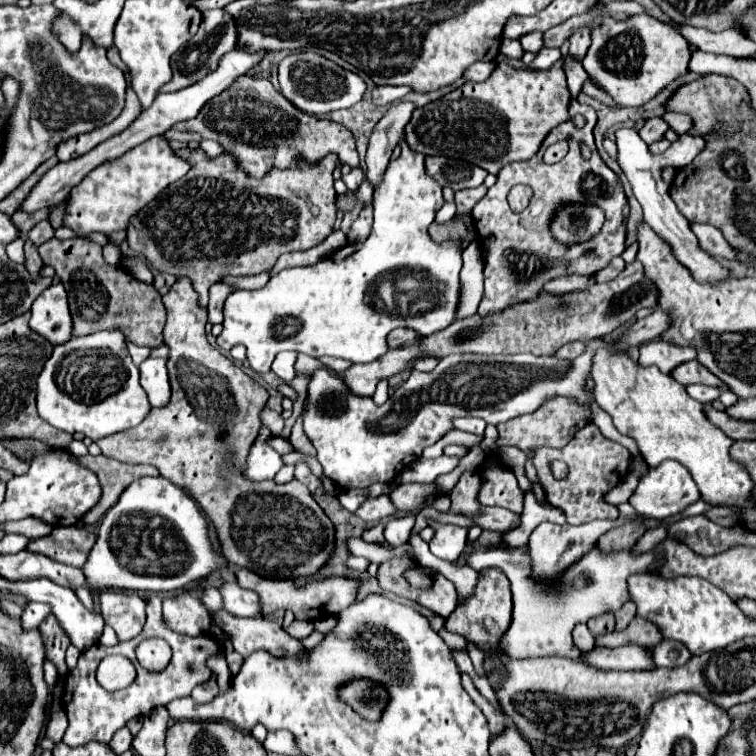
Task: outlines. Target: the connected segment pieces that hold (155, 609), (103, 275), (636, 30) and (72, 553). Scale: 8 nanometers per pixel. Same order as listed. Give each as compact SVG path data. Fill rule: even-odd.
M148 593L146 595L146 625L144 625L144 631L136 639L132 639L128 643L118 643L114 647L104 647L104 645L96 643L92 649L82 651L76 669L72 669L68 673L68 677L66 677L66 691L72 695L72 701L64 701L64 709L68 713L68 721L70 721L70 725L68 725L66 733L64 733L64 739L62 739L66 745L80 747L80 745L90 743L90 741L108 743L112 739L112 735L120 727L124 727L130 719L134 719L138 715L146 715L152 709L170 703L172 699L188 697L196 685L206 683L212 677L212 671L206 667L206 661L210 657L220 655L220 643L216 641L216 637L210 635L210 633L204 633L200 637L186 637L186 635L168 631L168 627L164 627L164 619L162 619L162 609L160 607L162 607L160 595ZM148 637L160 637L172 647L174 655L172 655L172 659L170 659L164 671L152 673L152 671L140 667L140 663L136 661L134 649L136 649L136 645L142 639L148 639ZM112 653L126 655L132 663L136 663L136 671L138 671L136 681L128 689L124 689L122 695L108 695L96 681L96 667L98 667L98 663L106 655L112 655Z
M50 239L38 247L38 253L44 265L54 267L60 281L68 291L68 305L72 315L72 337L84 337L102 329L118 329L126 335L126 341L144 345L144 347L160 347L164 343L162 329L166 323L166 311L162 305L160 293L134 279L122 267L106 265L102 257L102 247L88 239Z
M632 15L624 21L610 17L592 31L592 45L582 65L620 105L638 107L654 99L668 83L682 77L688 71L690 55L692 51L686 39L674 27L650 15Z
M54 527L50 535L34 539L26 551L42 553L58 563L68 563L72 567L82 567L84 559L88 559L88 551L96 535L84 527Z

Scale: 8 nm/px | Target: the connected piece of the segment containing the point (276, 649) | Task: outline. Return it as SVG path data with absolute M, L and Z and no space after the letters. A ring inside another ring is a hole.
M218 611L212 615L216 625L230 633L234 649L246 659L252 653L264 649L274 657L288 657L288 655L306 655L308 649L294 637L290 637L278 623L266 617L244 619L230 615L228 611Z

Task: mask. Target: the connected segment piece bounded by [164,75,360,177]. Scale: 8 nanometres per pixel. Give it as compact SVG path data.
M242 75L232 83L230 89L210 99L200 115L184 123L176 123L164 133L168 141L204 141L214 139L224 145L226 151L238 157L240 167L252 175L266 175L272 167L294 167L296 155L306 155L310 163L316 163L328 153L336 153L339 160L351 167L358 167L360 159L352 133L348 133L340 123L328 119L316 119L300 113L284 95L280 95L268 79L256 79Z

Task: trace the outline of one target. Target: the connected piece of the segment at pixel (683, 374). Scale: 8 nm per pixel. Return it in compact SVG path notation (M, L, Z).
M696 359L682 363L676 367L676 371L672 369L670 373L678 383L682 385L692 385L692 383L702 383L702 385L712 385L712 387L724 387L720 383L720 379L716 379L716 375L712 375L704 365L700 365Z

